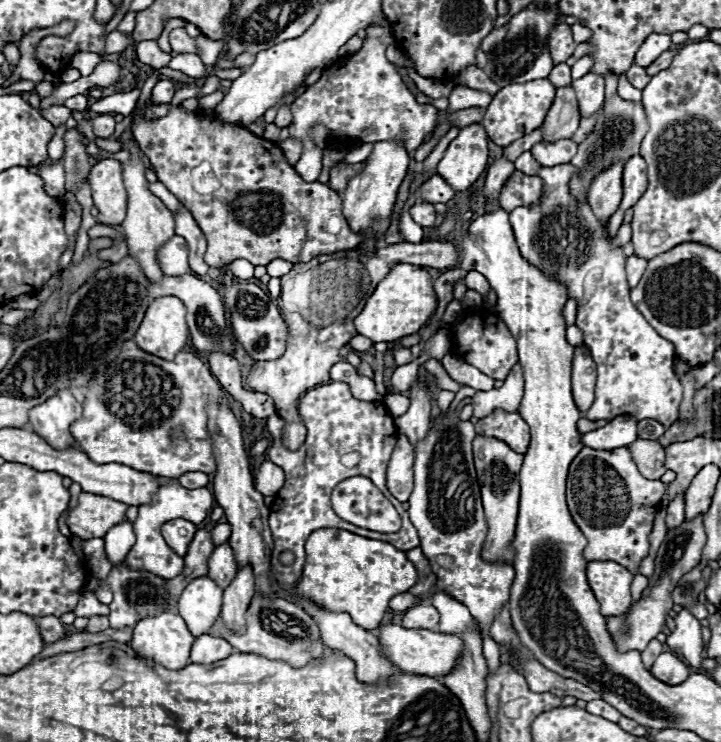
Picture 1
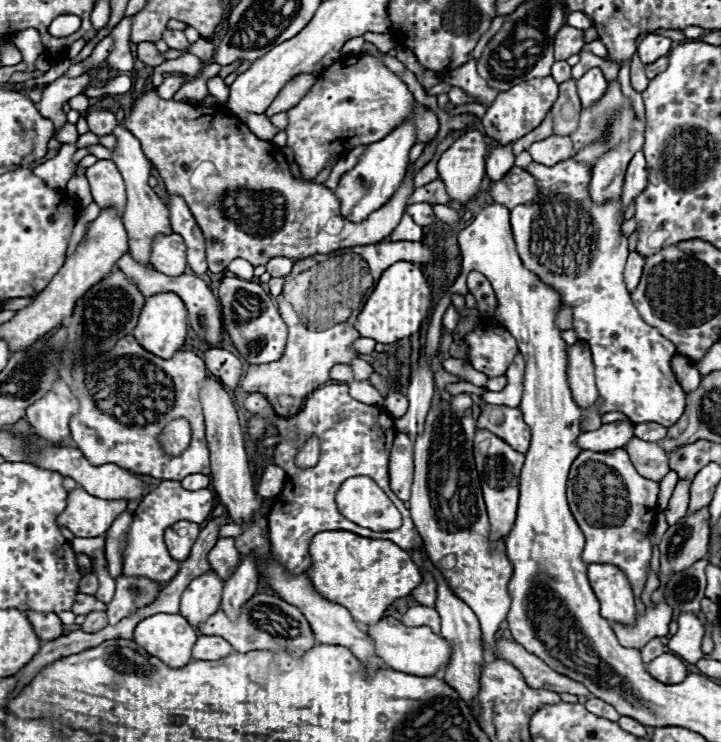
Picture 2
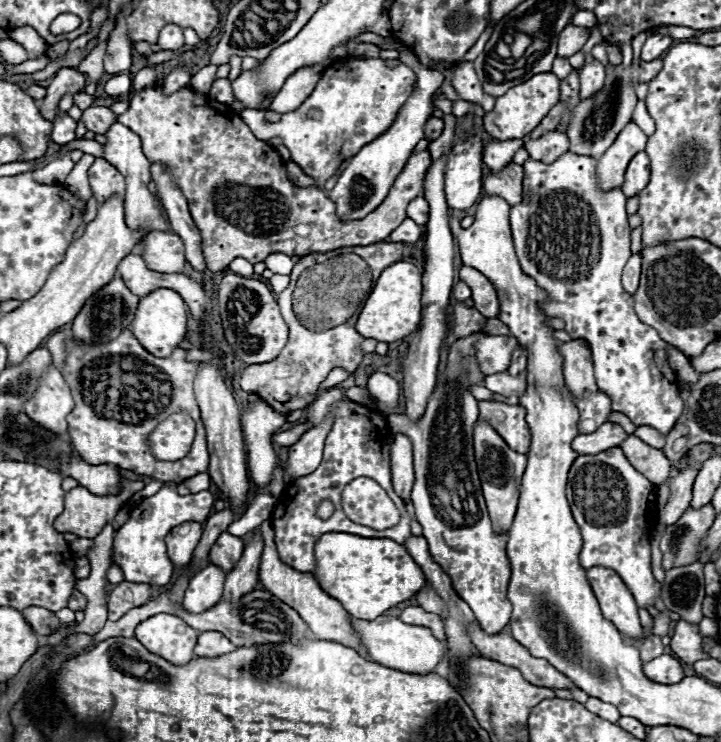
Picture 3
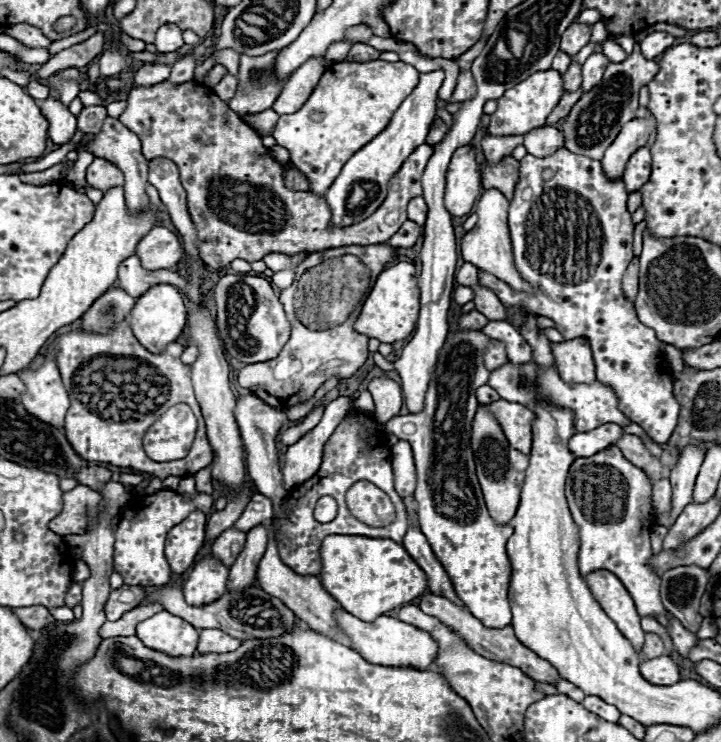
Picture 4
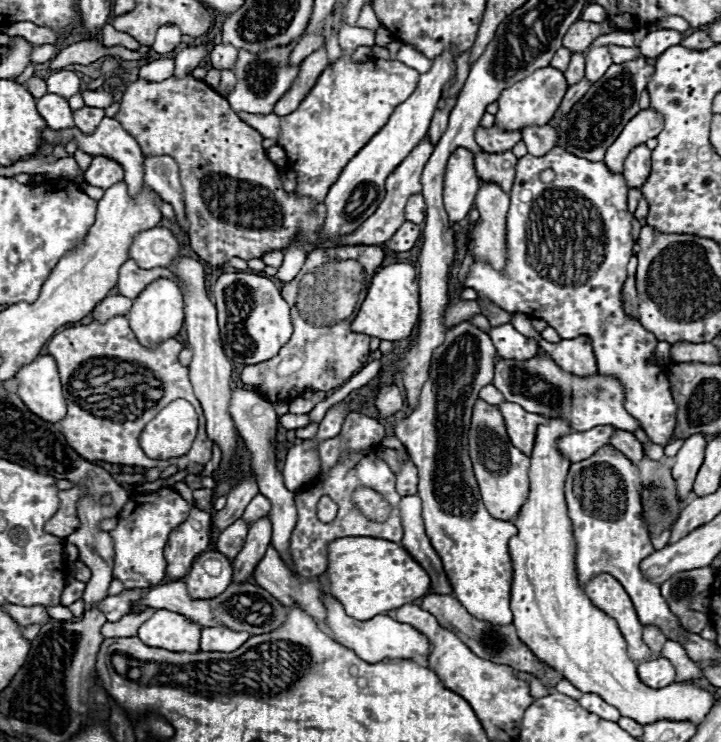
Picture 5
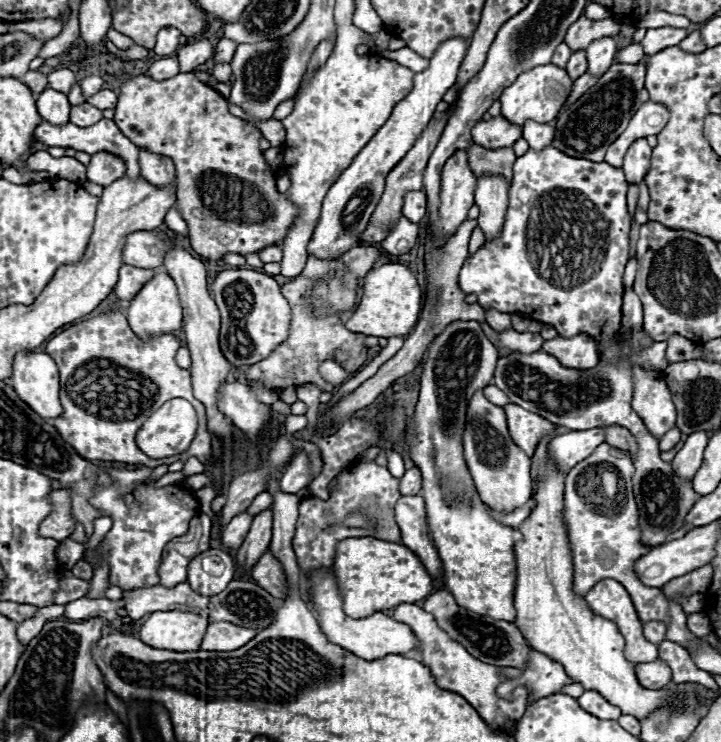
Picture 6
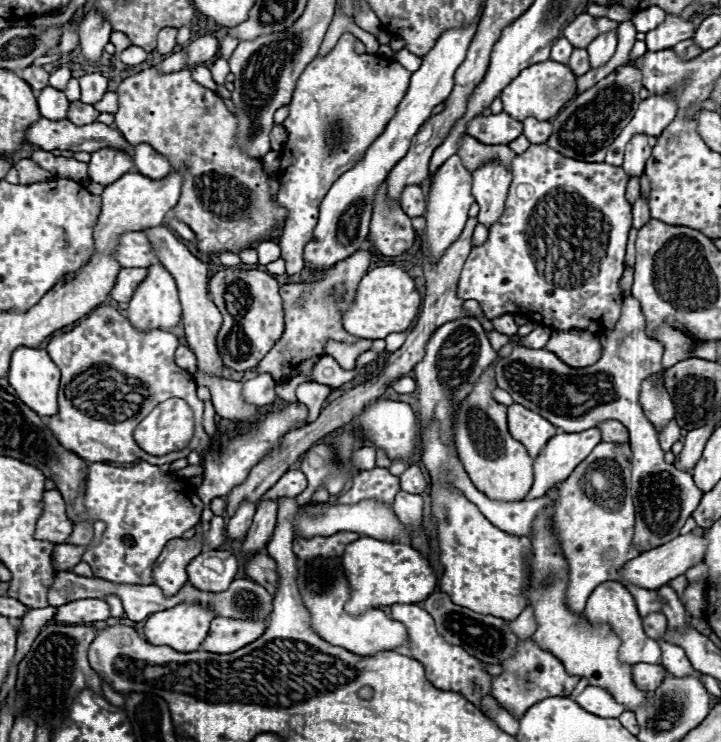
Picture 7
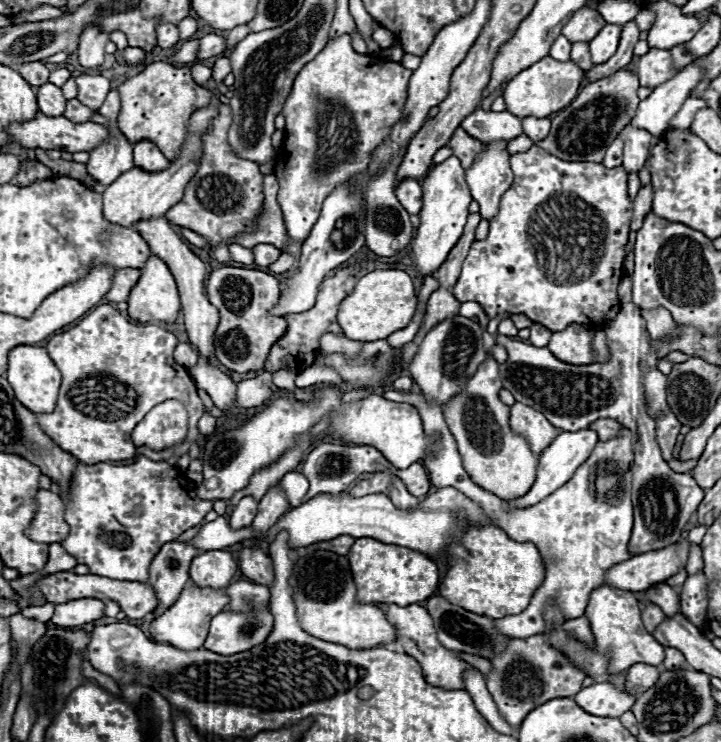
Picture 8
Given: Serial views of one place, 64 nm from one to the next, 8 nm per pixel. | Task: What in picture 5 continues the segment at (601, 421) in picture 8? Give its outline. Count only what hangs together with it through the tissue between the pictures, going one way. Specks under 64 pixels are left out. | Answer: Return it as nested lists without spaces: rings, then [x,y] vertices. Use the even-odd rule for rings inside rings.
[[[614,430],[612,438],[610,438],[610,446],[618,448],[624,456],[628,456],[634,464],[640,462],[640,458],[644,456],[642,452],[642,444],[636,440],[636,436],[632,432],[626,430]]]

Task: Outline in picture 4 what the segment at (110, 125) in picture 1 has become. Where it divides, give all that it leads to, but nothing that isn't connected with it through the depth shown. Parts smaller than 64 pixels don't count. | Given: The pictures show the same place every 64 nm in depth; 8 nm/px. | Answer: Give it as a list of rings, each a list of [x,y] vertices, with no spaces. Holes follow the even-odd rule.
[[[90,106],[90,108],[82,108],[82,112],[76,116],[78,120],[78,130],[82,130],[84,134],[98,134],[100,132],[100,124],[106,118],[106,108],[104,106]]]

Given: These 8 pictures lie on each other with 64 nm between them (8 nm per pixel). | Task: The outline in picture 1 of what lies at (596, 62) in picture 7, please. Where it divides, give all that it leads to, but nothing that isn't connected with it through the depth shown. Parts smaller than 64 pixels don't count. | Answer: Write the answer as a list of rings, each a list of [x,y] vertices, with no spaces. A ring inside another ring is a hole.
[[[588,72],[586,76],[572,82],[580,106],[580,116],[586,118],[588,114],[594,114],[604,104],[604,76]]]

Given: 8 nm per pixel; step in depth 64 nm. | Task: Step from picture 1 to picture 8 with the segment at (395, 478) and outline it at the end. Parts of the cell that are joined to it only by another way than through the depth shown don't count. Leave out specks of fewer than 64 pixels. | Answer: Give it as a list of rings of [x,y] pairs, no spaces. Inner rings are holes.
[[[412,464],[410,468],[398,470],[396,474],[402,478],[402,482],[406,484],[408,492],[412,496],[416,496],[416,498],[424,498],[430,492],[430,488],[432,488],[430,478],[428,478],[428,472],[424,470],[422,464]]]

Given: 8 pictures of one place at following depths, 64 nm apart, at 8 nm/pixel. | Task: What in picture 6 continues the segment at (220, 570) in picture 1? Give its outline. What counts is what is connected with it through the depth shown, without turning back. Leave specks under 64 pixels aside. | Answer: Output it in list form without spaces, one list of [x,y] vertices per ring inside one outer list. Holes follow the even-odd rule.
[[[248,512],[238,514],[232,522],[222,530],[222,546],[228,550],[238,550],[244,542],[244,534],[248,534],[248,526],[252,524],[252,516]]]

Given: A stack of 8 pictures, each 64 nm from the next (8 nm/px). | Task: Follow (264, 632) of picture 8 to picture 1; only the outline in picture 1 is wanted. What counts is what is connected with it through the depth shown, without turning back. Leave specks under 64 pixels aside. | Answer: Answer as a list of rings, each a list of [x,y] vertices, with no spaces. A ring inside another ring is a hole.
[[[202,634],[202,636],[196,638],[196,642],[192,646],[190,660],[192,662],[200,662],[200,664],[208,664],[208,662],[216,662],[216,660],[228,658],[232,652],[234,652],[234,648],[224,638]]]

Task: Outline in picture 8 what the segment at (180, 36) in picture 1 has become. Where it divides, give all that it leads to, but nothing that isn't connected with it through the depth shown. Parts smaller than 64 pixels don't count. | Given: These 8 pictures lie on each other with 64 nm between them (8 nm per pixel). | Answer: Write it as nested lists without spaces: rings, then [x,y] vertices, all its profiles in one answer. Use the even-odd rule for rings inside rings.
[[[158,24],[156,26],[156,40],[160,48],[172,48],[180,38],[178,38],[178,28],[176,24]]]

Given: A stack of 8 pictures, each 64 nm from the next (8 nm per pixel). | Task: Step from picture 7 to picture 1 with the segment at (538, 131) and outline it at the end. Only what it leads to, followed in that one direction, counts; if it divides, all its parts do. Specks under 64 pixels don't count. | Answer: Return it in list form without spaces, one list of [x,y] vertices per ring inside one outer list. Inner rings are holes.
[[[564,138],[564,140],[556,140],[556,142],[538,142],[530,148],[530,152],[534,154],[538,164],[556,166],[556,164],[570,162],[572,156],[576,154],[576,148],[578,146],[570,138]]]

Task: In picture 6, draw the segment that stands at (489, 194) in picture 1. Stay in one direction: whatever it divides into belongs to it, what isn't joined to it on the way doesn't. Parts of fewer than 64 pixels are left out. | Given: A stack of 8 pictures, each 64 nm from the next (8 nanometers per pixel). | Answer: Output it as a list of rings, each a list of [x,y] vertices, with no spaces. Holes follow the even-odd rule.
[[[496,116],[490,120],[476,122],[472,126],[472,140],[480,142],[480,146],[492,146],[492,148],[512,146],[518,138],[522,138],[520,130],[522,126],[508,122],[504,116]]]

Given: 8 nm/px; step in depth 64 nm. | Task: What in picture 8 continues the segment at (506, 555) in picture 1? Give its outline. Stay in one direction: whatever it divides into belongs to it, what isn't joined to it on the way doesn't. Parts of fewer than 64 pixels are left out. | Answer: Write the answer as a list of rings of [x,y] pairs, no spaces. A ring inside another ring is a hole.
[[[488,358],[468,380],[466,388],[444,404],[442,412],[450,432],[458,442],[464,468],[468,470],[472,480],[498,498],[518,498],[520,494],[526,494],[536,480],[538,456],[530,450],[526,438],[512,432],[510,406],[500,400],[500,390],[500,366],[494,358]]]

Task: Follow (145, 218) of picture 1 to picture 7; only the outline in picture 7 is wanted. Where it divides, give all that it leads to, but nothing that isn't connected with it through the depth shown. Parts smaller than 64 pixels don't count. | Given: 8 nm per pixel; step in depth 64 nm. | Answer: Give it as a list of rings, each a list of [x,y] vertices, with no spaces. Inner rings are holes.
[[[40,118],[30,124],[24,132],[26,142],[36,144],[42,150],[72,150],[72,152],[96,152],[104,146],[120,146],[134,154],[134,148],[124,140],[124,136],[106,124],[92,122],[76,126],[70,120],[48,120]]]

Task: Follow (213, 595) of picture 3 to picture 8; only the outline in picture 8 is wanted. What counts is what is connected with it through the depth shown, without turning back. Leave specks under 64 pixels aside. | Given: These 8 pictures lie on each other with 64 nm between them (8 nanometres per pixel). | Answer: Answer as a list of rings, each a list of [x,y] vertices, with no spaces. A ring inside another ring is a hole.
[[[208,550],[194,556],[190,566],[192,582],[198,586],[226,588],[236,572],[238,564],[226,550]]]

